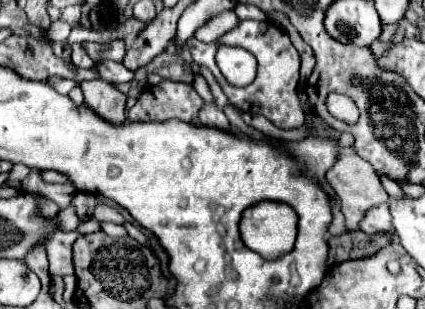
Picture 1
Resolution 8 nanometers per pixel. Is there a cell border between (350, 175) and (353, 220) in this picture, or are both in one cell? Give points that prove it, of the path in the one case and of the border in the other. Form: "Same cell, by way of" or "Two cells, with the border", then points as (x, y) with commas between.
Same cell, by way of (354, 198)

